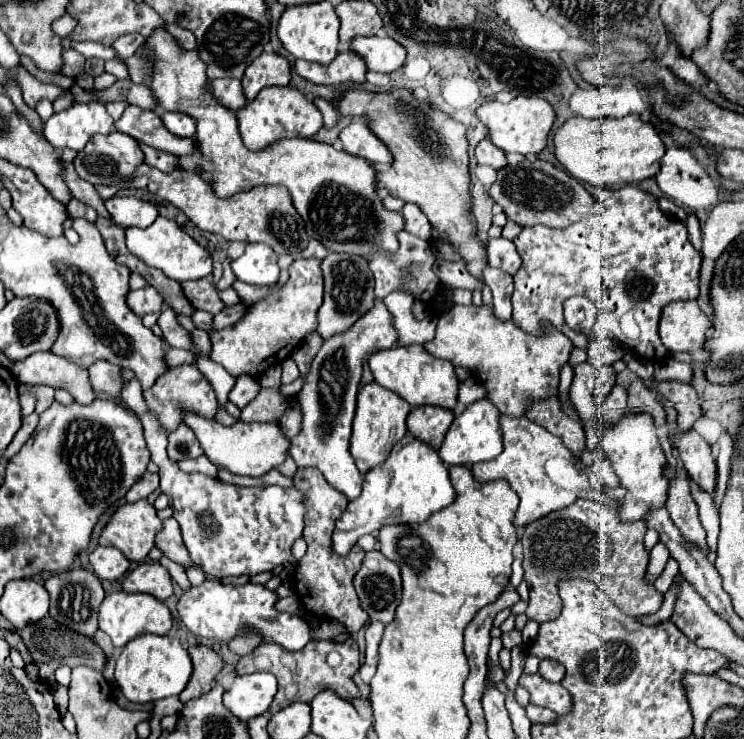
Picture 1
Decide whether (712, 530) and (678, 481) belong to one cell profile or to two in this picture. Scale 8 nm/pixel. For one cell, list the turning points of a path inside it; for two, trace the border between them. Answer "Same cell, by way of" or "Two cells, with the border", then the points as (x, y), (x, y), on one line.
Two cells, with the border (688, 476), (692, 497), (699, 507), (700, 523), (707, 533), (706, 541), (709, 551)

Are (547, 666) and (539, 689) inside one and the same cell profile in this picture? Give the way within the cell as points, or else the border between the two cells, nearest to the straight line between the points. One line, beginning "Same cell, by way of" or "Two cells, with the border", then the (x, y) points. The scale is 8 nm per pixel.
Two cells, with the border (538, 673), (547, 682), (555, 684), (562, 683)

